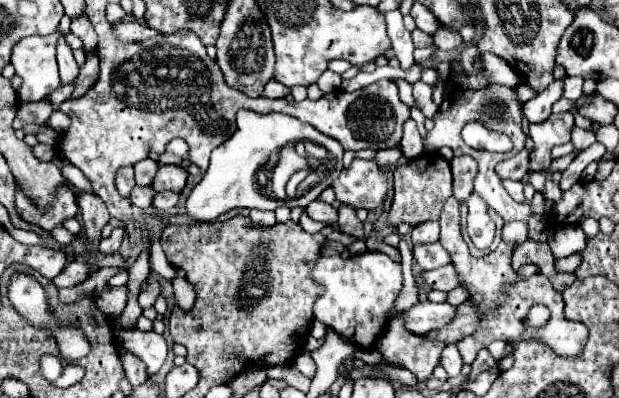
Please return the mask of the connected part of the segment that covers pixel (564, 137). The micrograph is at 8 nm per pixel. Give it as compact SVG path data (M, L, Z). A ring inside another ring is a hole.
M569 112L551 116L539 124L529 124L529 134L535 142L535 150L531 154L531 170L533 172L549 168L553 146L569 142L573 126L575 126L573 114L569 114Z

